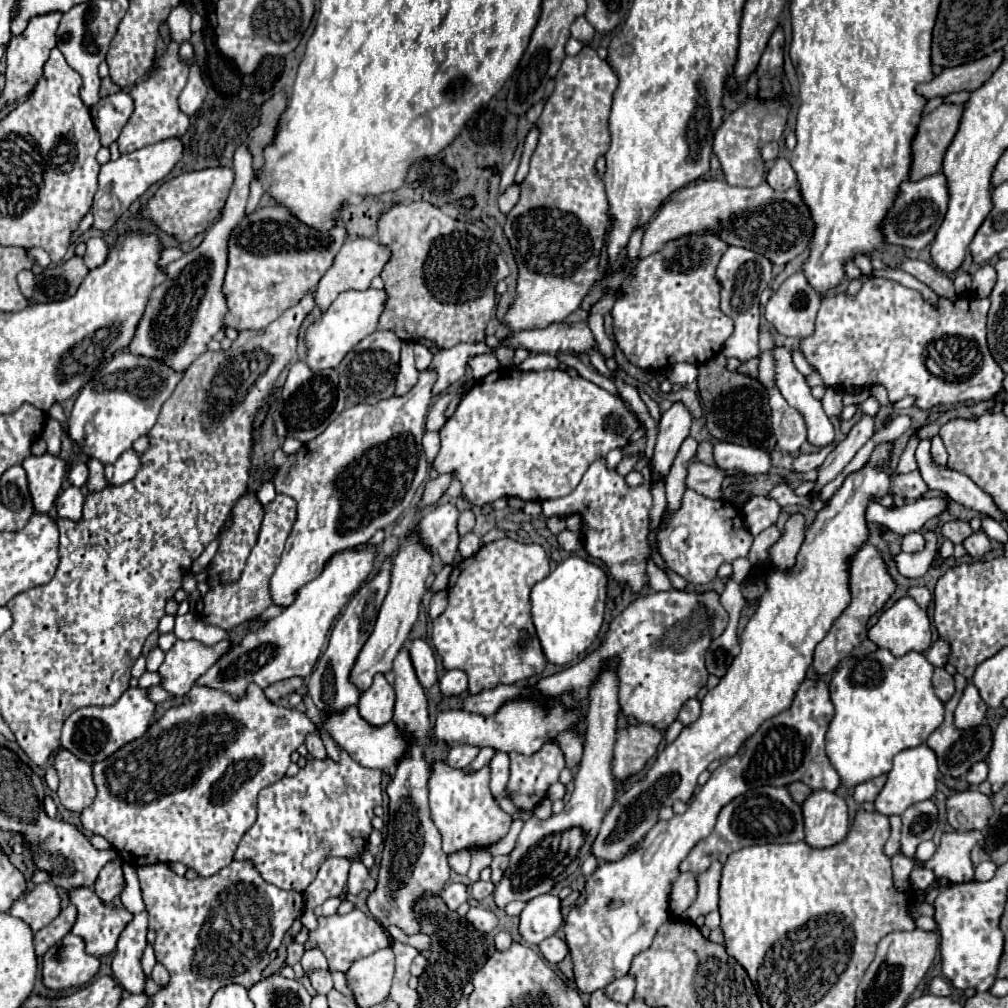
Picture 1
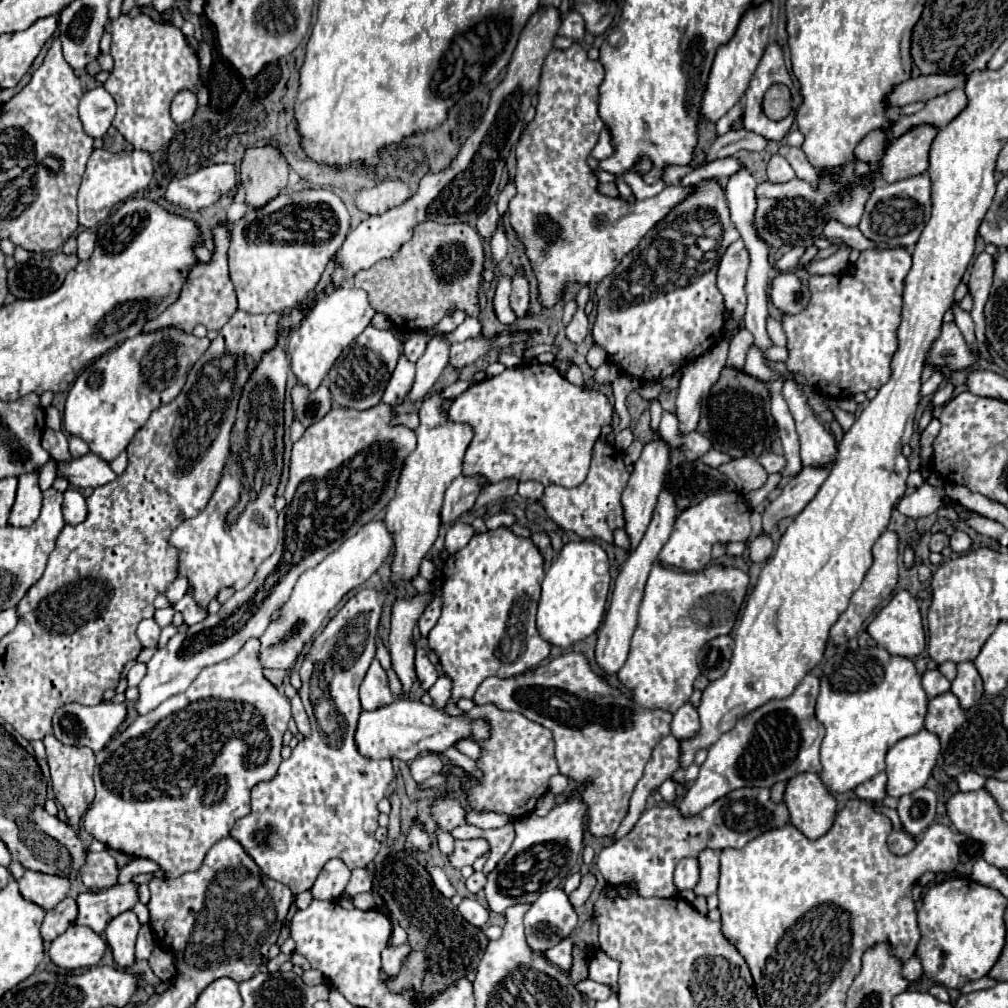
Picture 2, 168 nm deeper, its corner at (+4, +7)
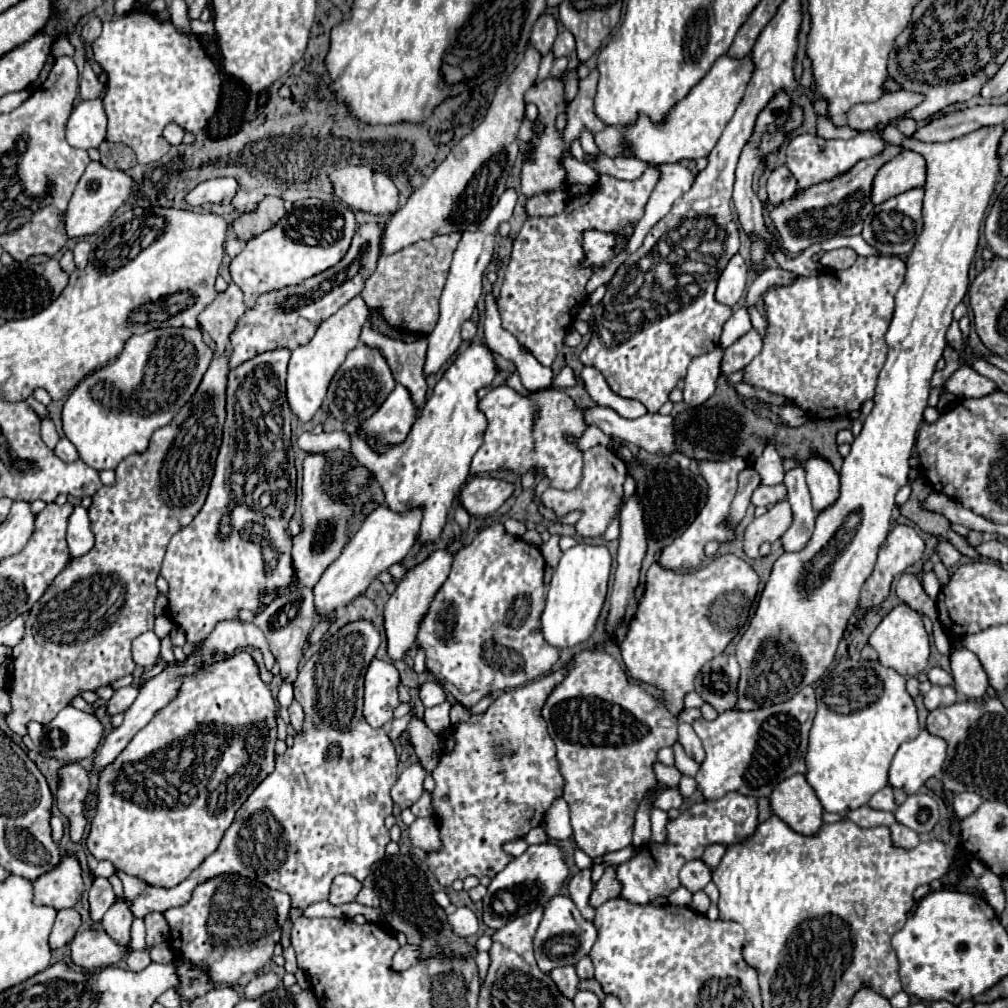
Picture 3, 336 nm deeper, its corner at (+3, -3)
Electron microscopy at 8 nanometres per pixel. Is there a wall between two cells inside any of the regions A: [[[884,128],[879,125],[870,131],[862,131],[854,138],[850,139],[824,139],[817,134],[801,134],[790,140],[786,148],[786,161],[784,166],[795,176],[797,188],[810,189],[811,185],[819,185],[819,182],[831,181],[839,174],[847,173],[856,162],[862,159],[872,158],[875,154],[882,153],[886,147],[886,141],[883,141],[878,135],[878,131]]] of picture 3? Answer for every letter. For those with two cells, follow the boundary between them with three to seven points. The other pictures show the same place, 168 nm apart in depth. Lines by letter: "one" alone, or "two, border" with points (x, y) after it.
A: one

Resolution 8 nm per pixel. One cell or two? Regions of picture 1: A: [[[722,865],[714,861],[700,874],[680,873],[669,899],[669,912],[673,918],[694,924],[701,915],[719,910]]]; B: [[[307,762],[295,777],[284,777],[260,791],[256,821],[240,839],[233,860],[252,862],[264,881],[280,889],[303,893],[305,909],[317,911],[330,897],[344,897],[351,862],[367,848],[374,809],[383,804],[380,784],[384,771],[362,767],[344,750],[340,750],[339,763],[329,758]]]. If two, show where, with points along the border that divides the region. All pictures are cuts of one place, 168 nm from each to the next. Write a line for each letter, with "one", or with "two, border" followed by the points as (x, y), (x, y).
A: two, border (697, 874), (696, 896), (679, 915), (679, 918)
B: two, border (350, 862), (345, 856), (330, 855), (320, 865), (315, 877), (303, 892)

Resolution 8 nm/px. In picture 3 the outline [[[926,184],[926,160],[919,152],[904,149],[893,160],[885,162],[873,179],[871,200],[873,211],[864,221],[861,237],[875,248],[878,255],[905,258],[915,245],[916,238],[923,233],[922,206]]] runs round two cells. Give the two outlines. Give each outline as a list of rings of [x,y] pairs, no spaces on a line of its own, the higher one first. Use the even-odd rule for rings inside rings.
[[[904,149],[879,168],[873,179],[871,200],[873,205],[879,205],[913,188],[925,187],[925,184],[925,158],[917,151]]]
[[[920,187],[893,196],[882,204],[874,205],[873,211],[865,218],[864,228],[860,234],[864,242],[875,248],[878,255],[902,258],[908,256],[914,248],[916,238],[923,233],[923,200],[924,187]]]

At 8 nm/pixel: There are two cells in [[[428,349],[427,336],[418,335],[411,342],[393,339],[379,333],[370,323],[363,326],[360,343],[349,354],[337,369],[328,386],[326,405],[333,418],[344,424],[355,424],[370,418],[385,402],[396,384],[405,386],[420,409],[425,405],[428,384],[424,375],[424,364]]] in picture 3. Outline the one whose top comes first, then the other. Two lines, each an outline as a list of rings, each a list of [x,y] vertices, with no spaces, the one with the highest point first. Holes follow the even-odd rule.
[[[367,323],[361,331],[360,343],[379,348],[387,359],[396,384],[409,390],[418,409],[425,405],[428,384],[423,370],[428,349],[427,336],[418,335],[413,341],[406,342],[387,337]]]
[[[359,343],[347,354],[346,360],[331,379],[325,403],[333,418],[344,424],[352,423],[360,427],[362,422],[377,412],[395,385],[395,378],[381,350]]]

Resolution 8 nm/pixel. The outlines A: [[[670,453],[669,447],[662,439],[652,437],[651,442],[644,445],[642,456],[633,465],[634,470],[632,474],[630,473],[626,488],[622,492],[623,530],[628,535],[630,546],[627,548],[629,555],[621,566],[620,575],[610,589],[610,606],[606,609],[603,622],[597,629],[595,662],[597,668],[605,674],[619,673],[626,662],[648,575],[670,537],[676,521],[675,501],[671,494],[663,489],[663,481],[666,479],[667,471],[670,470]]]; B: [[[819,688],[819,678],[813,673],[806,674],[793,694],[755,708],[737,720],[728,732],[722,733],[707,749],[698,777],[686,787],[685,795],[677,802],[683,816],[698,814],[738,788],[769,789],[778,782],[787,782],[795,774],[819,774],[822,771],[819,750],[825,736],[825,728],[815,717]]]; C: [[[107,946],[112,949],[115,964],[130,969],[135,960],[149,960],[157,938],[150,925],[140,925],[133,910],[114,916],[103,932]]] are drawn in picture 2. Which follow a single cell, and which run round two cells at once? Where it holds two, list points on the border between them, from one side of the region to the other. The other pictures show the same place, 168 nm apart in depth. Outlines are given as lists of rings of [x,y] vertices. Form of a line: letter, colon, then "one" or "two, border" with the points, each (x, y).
A: two, border (663, 489), (658, 495), (652, 517), (640, 541), (629, 553)
B: one
C: two, border (141, 925), (137, 931), (134, 944), (135, 959)

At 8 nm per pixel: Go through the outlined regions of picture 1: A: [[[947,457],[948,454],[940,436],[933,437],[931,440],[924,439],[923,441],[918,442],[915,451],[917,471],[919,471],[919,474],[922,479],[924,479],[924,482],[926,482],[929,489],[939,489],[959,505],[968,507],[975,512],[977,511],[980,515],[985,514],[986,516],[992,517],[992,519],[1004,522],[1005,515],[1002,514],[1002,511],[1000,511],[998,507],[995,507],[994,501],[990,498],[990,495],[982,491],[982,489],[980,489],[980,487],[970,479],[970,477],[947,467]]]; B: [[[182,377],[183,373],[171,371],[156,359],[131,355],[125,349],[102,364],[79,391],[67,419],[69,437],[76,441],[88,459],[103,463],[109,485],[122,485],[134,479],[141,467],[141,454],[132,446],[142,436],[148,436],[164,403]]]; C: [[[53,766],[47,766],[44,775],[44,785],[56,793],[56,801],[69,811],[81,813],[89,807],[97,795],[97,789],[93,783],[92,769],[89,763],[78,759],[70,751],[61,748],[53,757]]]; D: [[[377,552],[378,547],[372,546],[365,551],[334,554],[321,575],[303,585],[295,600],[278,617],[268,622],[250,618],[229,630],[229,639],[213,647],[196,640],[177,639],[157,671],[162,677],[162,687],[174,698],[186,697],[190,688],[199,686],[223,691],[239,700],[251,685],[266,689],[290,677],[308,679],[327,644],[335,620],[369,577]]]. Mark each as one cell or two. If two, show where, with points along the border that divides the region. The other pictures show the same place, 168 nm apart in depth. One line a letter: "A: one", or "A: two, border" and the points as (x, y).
A: two, border (931, 440), (930, 451), (932, 457), (938, 463), (945, 465)
B: two, border (131, 448), (128, 448), (117, 459), (105, 466)
C: two, border (52, 766), (55, 768), (59, 780), (56, 792)
D: two, border (265, 622), (233, 643), (193, 683), (194, 685)

